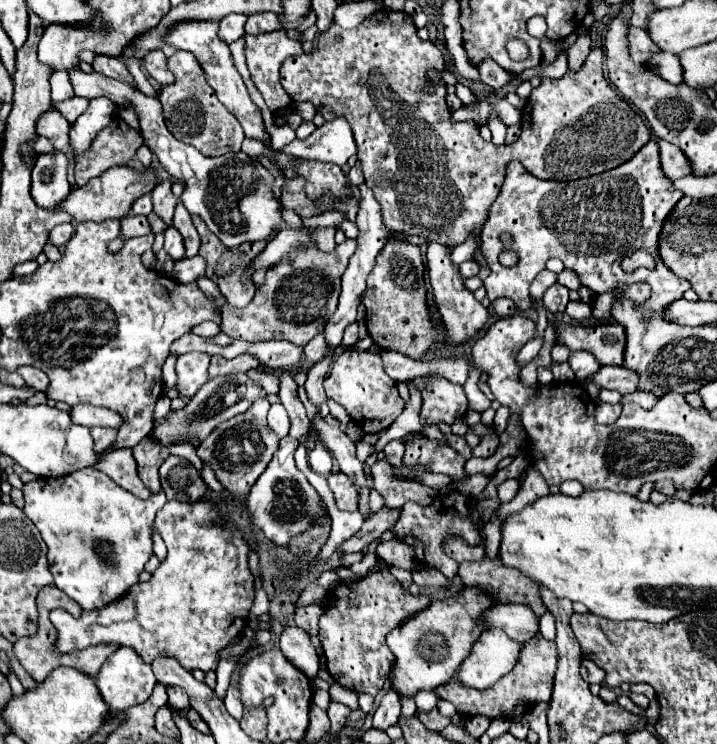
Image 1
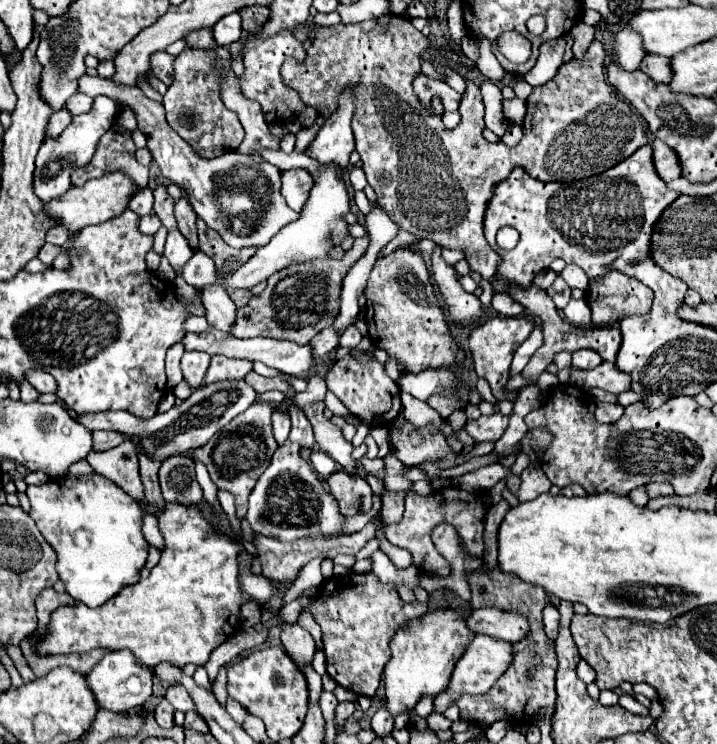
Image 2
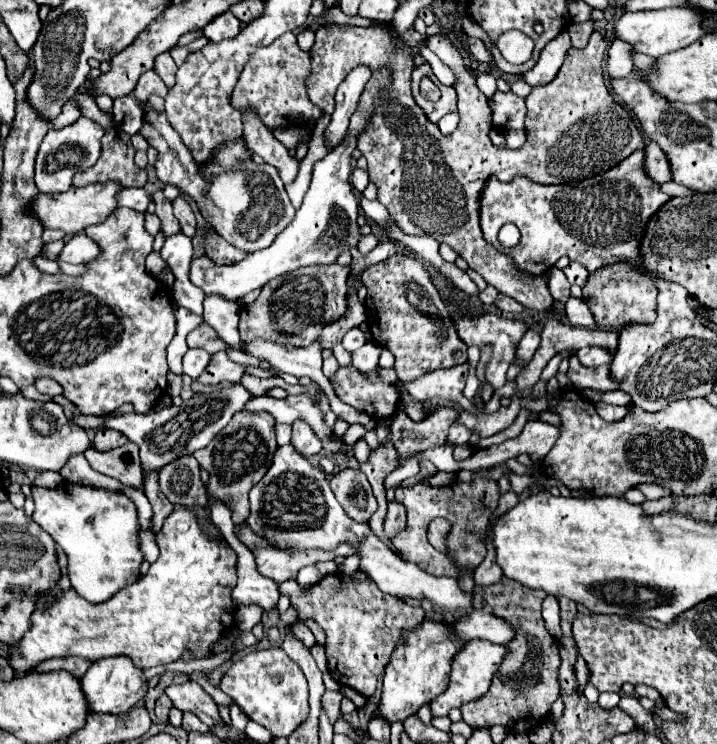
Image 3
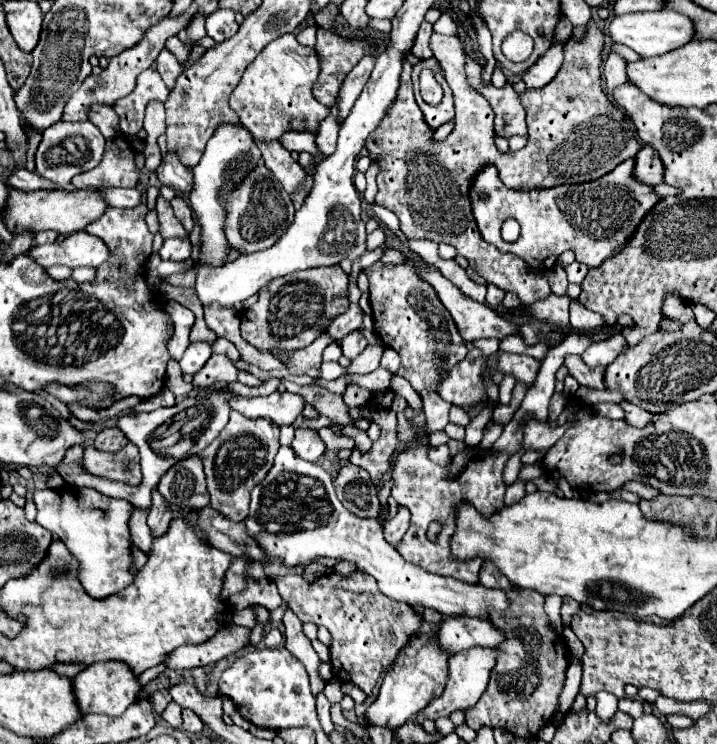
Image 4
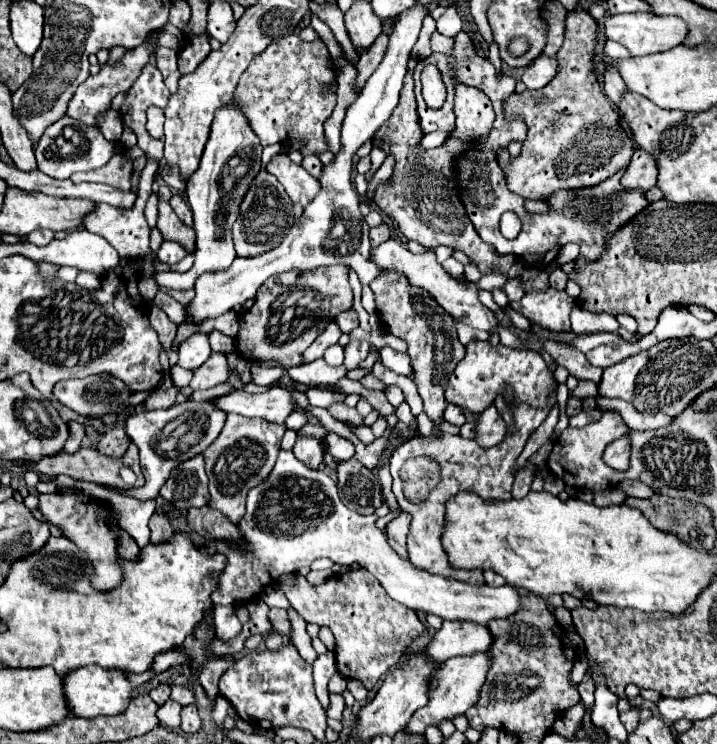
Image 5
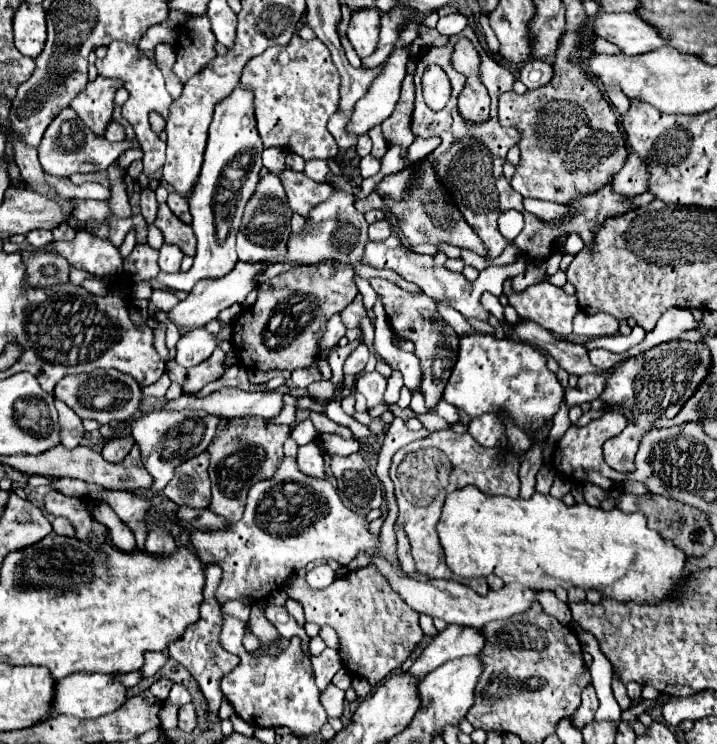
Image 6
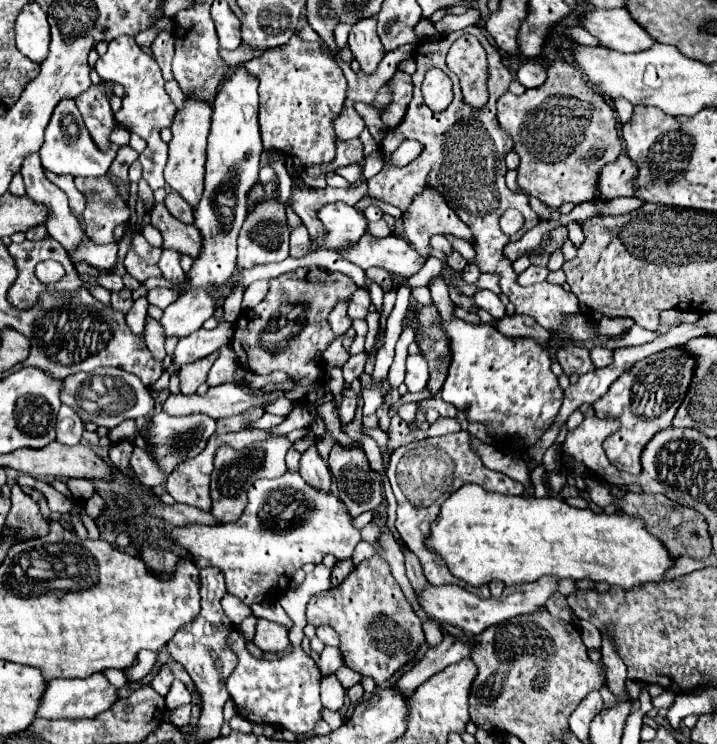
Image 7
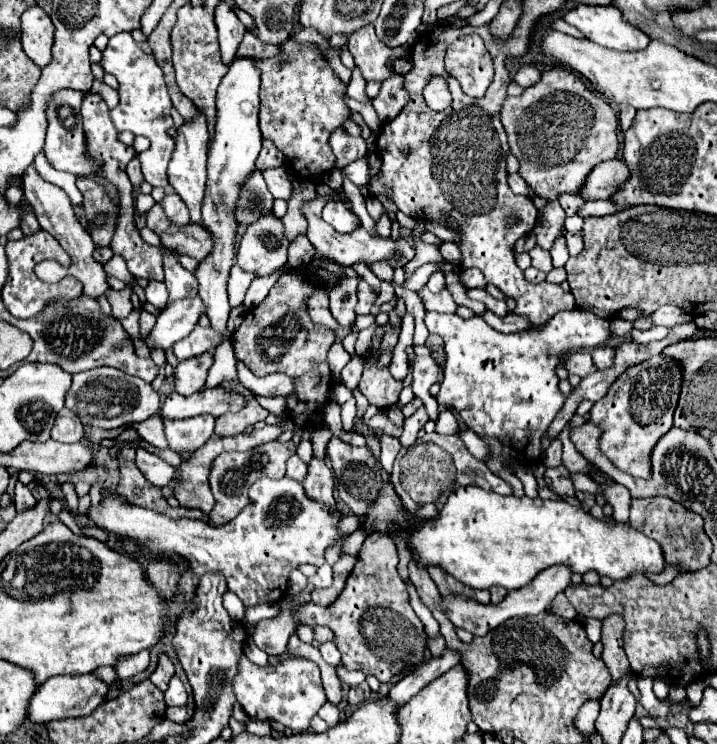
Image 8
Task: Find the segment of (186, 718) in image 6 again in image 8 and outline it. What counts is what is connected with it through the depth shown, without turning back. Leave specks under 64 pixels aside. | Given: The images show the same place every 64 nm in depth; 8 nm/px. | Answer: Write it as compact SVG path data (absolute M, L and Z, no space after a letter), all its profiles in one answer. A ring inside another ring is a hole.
M174 706L174 708L166 708L166 712L164 712L164 714L166 714L166 718L168 718L168 720L172 720L172 722L180 722L180 724L182 724L182 722L186 722L188 708L186 708L186 706L180 706L180 708L178 708L178 706Z

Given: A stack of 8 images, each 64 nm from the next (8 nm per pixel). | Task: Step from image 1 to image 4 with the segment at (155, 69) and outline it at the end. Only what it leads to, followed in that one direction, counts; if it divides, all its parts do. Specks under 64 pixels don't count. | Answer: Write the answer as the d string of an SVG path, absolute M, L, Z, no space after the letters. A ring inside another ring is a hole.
M162 50L160 56L158 56L158 60L156 60L156 70L160 72L160 76L166 82L166 86L172 90L174 84L176 84L176 78L182 72L182 66L176 62L176 58L174 58L172 52Z

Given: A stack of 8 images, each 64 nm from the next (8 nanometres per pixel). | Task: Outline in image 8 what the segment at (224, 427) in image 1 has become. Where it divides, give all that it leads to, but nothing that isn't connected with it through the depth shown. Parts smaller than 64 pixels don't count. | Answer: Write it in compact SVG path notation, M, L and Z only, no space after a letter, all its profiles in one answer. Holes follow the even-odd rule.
M266 442L262 446L256 446L246 452L222 452L210 472L210 488L216 500L214 510L210 512L210 524L222 526L234 520L242 512L242 508L248 504L248 488L262 476L268 478L284 478L286 474L286 460L296 452L294 442Z

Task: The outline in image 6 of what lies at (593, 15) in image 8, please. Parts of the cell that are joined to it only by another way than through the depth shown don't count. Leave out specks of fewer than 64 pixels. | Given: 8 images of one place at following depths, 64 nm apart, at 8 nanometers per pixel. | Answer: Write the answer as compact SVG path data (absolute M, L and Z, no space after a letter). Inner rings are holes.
M600 12L594 18L594 32L622 48L624 54L638 56L650 50L668 46L668 36L652 28L638 12L630 14L606 14Z

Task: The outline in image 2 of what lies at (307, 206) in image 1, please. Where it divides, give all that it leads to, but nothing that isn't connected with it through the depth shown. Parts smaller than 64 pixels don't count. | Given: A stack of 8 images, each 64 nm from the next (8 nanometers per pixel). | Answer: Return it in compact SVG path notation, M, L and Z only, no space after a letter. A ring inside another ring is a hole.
M288 170L282 174L282 196L294 212L304 208L304 200L308 200L308 188L312 188L312 178L306 170Z

